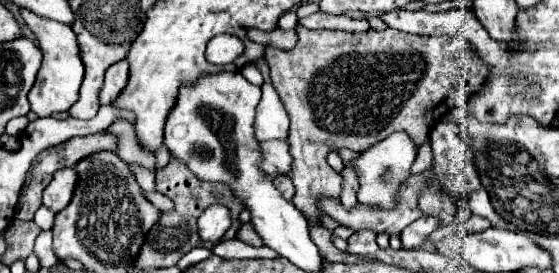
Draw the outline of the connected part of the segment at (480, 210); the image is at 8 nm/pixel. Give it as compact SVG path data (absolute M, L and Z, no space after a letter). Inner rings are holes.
M484 188L470 194L470 198L468 198L468 208L472 210L472 214L478 214L478 216L488 218L488 220L492 222L492 226L500 226L500 228L504 226L506 229L515 230L514 225L504 224L504 220L494 212L494 208L492 208L492 204L490 204L490 200L488 200Z

